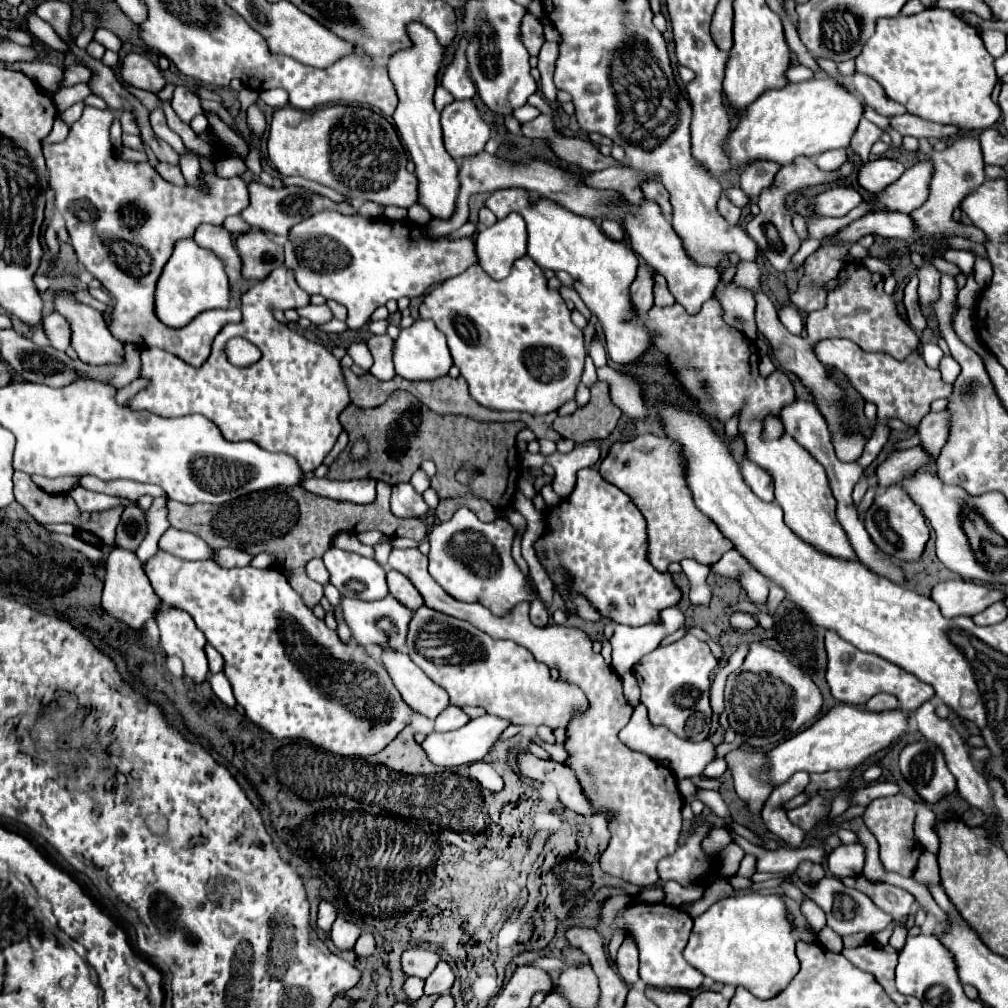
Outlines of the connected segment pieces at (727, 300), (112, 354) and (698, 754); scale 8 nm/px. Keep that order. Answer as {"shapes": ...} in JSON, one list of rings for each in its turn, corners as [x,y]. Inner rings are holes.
{"shapes":[[[[730,283],[726,289],[722,285],[718,285],[714,291],[714,297],[724,307],[724,321],[754,341],[756,339],[756,323],[754,323],[752,293],[738,289],[734,283]]],[[[56,289],[54,291],[54,309],[64,315],[64,319],[68,319],[70,325],[70,343],[74,347],[74,351],[78,353],[78,357],[84,363],[90,365],[104,365],[104,363],[120,363],[124,357],[122,351],[122,343],[118,339],[112,337],[112,333],[108,331],[108,325],[102,317],[100,311],[96,311],[90,305],[84,305],[82,301],[76,299],[76,295],[70,289]]],[[[638,705],[632,719],[628,721],[628,725],[620,731],[620,741],[624,741],[626,747],[630,749],[636,749],[640,753],[646,753],[650,755],[652,759],[666,759],[670,763],[670,769],[672,773],[678,777],[678,779],[684,779],[684,777],[698,777],[702,775],[704,767],[714,759],[714,745],[706,739],[706,741],[700,741],[700,743],[692,743],[692,741],[684,741],[680,737],[676,737],[672,731],[668,731],[666,727],[652,727],[648,715],[646,715],[646,707],[644,705]]]]}

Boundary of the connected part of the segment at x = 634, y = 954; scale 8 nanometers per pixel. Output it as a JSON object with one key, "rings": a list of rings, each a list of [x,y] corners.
{"rings":[[[624,939],[624,943],[620,945],[618,957],[616,957],[616,967],[618,967],[620,977],[628,985],[634,985],[638,981],[638,951],[632,941]]]}

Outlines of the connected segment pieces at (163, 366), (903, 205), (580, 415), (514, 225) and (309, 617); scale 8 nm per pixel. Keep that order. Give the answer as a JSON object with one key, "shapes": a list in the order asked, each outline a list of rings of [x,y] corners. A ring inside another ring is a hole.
{"shapes":[[[[278,267],[264,281],[254,283],[242,295],[242,321],[222,327],[212,343],[212,353],[202,367],[194,369],[180,361],[176,355],[170,355],[162,349],[142,349],[140,377],[148,379],[148,385],[132,399],[128,399],[126,405],[134,411],[144,409],[160,417],[182,417],[200,413],[222,431],[224,439],[244,441],[250,439],[250,427],[268,425],[260,421],[248,421],[250,409],[254,413],[254,389],[284,389],[288,387],[286,379],[304,379],[304,383],[320,383],[322,391],[338,391],[338,397],[348,397],[340,363],[336,363],[332,352],[320,343],[308,341],[286,325],[276,323],[274,319],[274,309],[298,309],[308,305],[308,301],[310,295],[298,287],[292,273],[284,267]],[[232,337],[244,337],[254,343],[262,351],[262,359],[244,369],[230,365],[224,355],[224,345]],[[278,381],[282,383],[278,385]]],[[[922,161],[904,171],[904,175],[886,187],[886,191],[876,193],[868,199],[872,211],[884,213],[910,213],[924,203],[928,197],[928,183],[932,175],[932,163]]],[[[596,381],[590,391],[592,391],[592,397],[586,407],[576,409],[572,415],[558,417],[554,421],[554,429],[564,439],[572,439],[578,445],[606,439],[622,415],[620,409],[612,405],[606,383]]],[[[510,213],[506,219],[478,233],[478,265],[492,279],[504,279],[510,275],[512,263],[526,255],[526,241],[528,233],[524,219],[518,213]]],[[[156,553],[146,565],[144,565],[144,571],[156,591],[156,595],[162,599],[162,603],[170,605],[170,607],[176,607],[176,609],[182,609],[186,611],[188,615],[192,615],[196,627],[204,633],[206,641],[224,657],[224,673],[234,689],[234,697],[236,701],[246,709],[246,715],[248,719],[252,719],[258,727],[262,727],[264,731],[276,735],[276,739],[286,739],[286,737],[304,737],[308,739],[310,743],[314,743],[316,747],[322,747],[330,753],[336,753],[336,755],[344,755],[344,757],[370,757],[378,751],[382,751],[404,727],[406,723],[410,723],[410,713],[412,709],[402,701],[400,693],[396,691],[394,683],[390,681],[388,673],[384,667],[376,665],[376,661],[356,643],[350,643],[350,645],[344,645],[340,643],[338,635],[334,631],[330,631],[324,621],[316,619],[314,613],[302,603],[300,595],[296,595],[296,591],[288,585],[286,577],[280,575],[280,571],[276,569],[254,569],[254,567],[242,567],[242,569],[222,569],[218,567],[214,561],[182,561],[178,557],[172,557],[168,553]]]]}

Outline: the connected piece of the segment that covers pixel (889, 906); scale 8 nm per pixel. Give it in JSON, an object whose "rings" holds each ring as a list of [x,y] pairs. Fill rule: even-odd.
{"rings":[[[845,877],[840,880],[846,887],[864,891],[874,901],[876,907],[880,907],[894,919],[906,919],[910,915],[914,897],[906,889],[890,883],[870,883],[864,877]]]}

